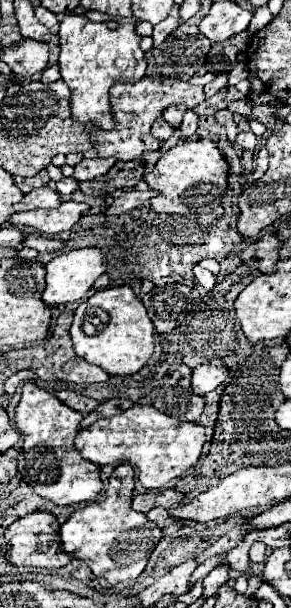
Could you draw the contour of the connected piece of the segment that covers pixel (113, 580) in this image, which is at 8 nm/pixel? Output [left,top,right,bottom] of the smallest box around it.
[60,464,162,590]

